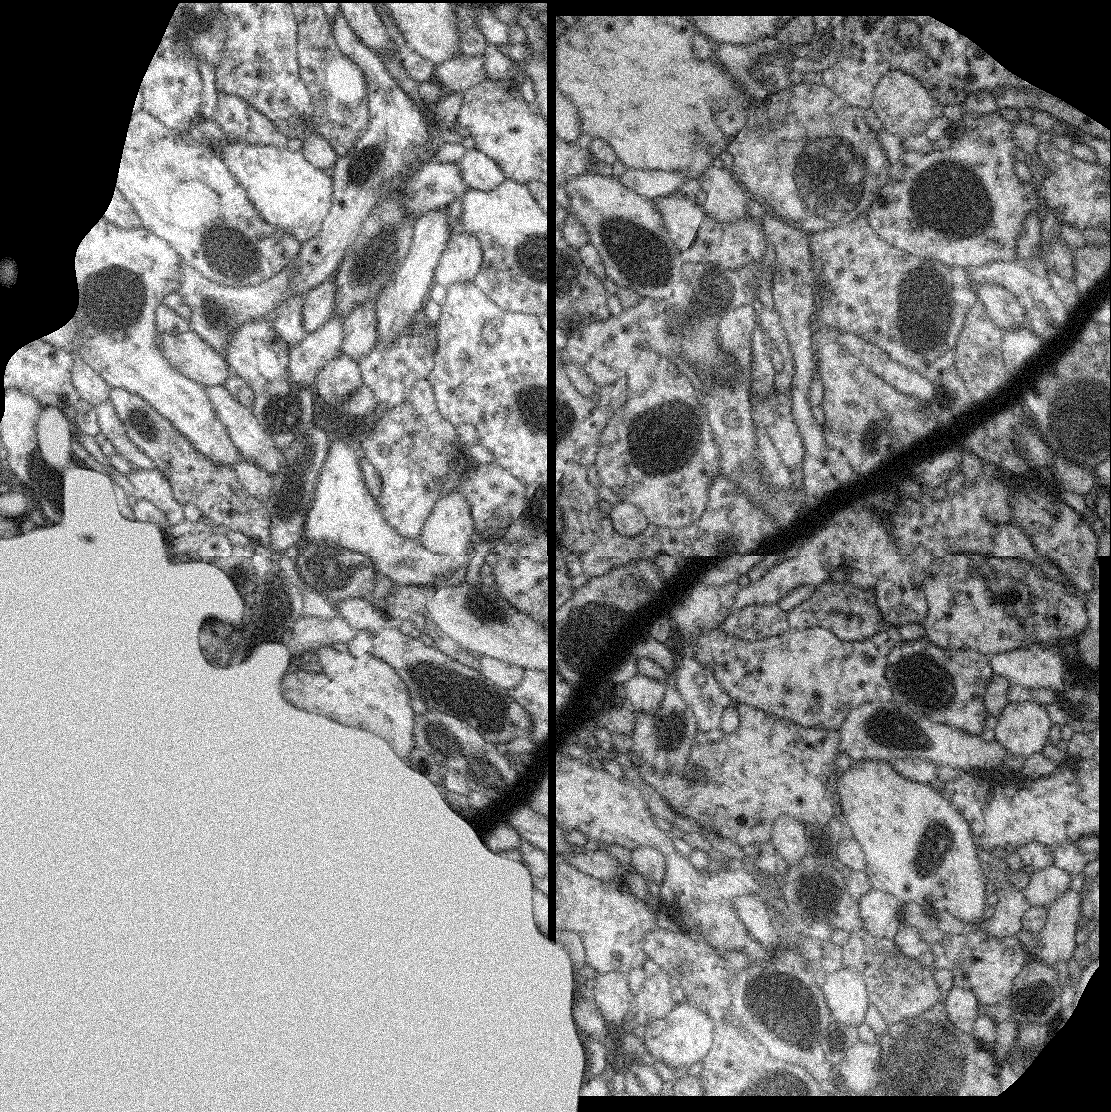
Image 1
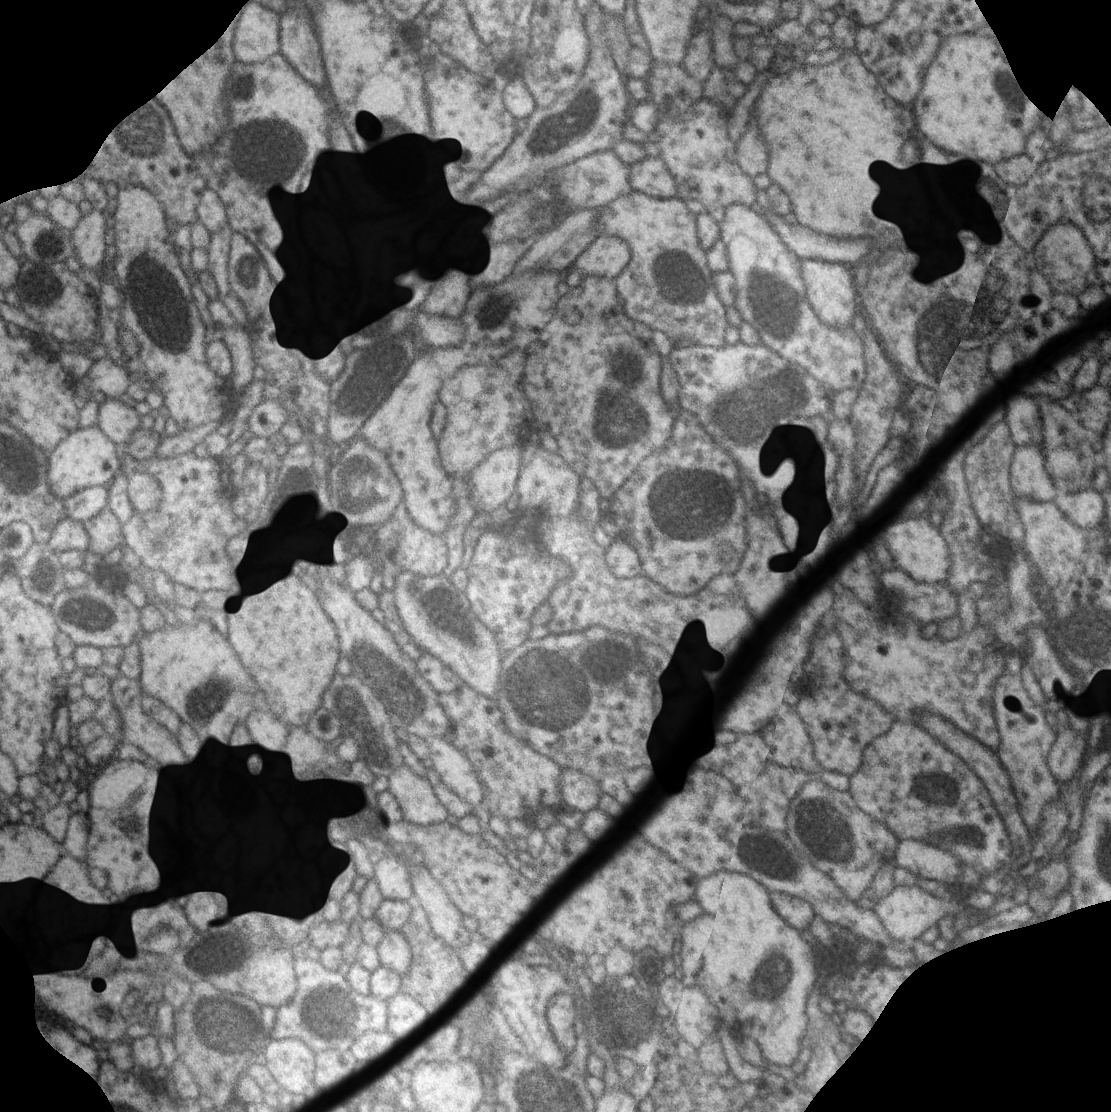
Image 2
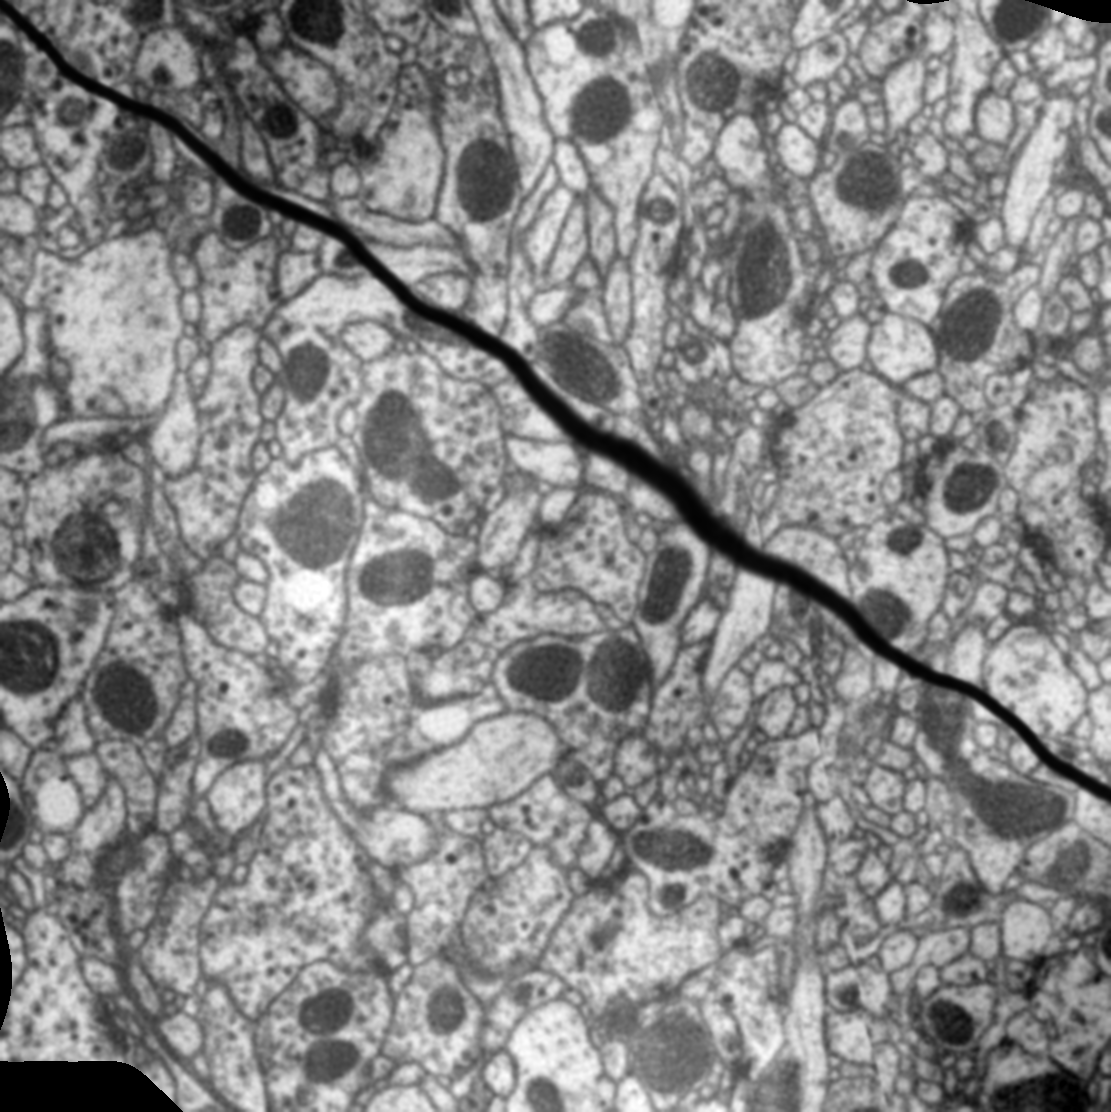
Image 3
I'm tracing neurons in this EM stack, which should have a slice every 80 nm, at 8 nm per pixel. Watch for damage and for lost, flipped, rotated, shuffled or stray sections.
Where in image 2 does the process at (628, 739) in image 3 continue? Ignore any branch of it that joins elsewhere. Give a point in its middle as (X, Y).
(582, 790)

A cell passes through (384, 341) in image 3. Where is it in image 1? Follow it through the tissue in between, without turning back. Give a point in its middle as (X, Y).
(462, 258)

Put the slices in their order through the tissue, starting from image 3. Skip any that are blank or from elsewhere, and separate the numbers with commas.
3, 2, 1

